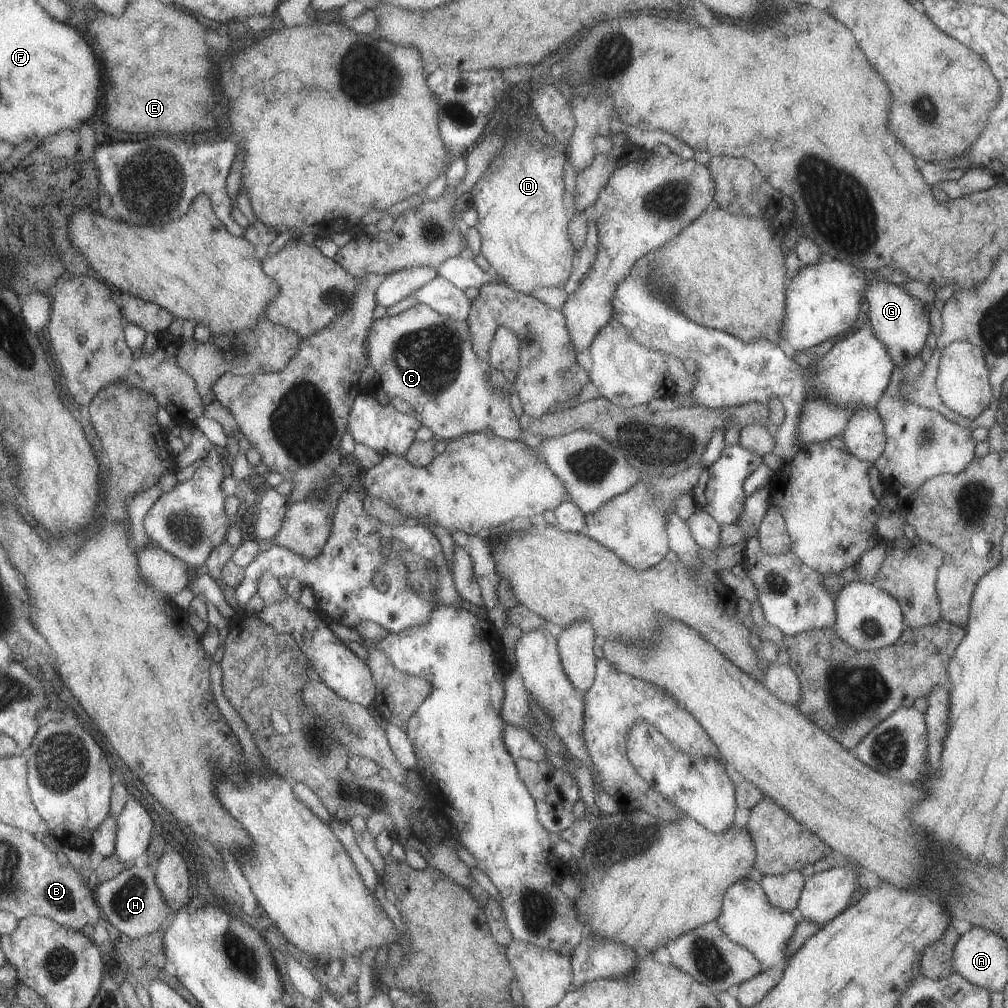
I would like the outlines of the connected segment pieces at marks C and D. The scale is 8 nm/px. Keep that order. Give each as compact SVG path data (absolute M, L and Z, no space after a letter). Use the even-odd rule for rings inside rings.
M418 303L394 316L389 315L373 320L366 339L368 364L375 372L373 386L385 392L389 398L400 398L413 406L420 424L429 428L437 440L447 442L465 434L488 429L491 429L492 434L497 438L511 441L519 441L521 438L518 416L509 407L511 386L515 383L520 368L520 342L510 328L501 325L494 330L494 338L488 350L489 359L485 366L479 363L477 366L466 322L456 321L435 312L425 303ZM492 368L502 372L506 380L504 389L493 389L487 383L485 376Z
M525 103L510 122L504 147L468 192L472 207L478 214L474 227L480 234L480 253L490 264L491 272L513 290L526 295L543 286L564 288L572 269L574 248L569 242L567 231L573 212L570 210L567 192L563 189L563 164L567 158L567 148L543 130L531 107Z

